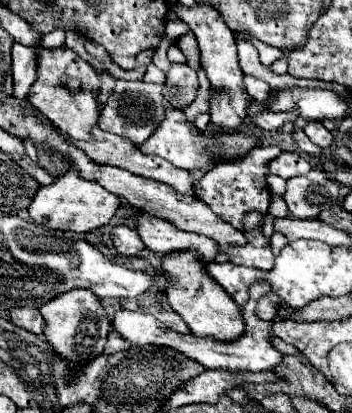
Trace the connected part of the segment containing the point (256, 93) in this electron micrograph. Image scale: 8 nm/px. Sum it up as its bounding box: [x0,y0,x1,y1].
[243,75,270,103]

